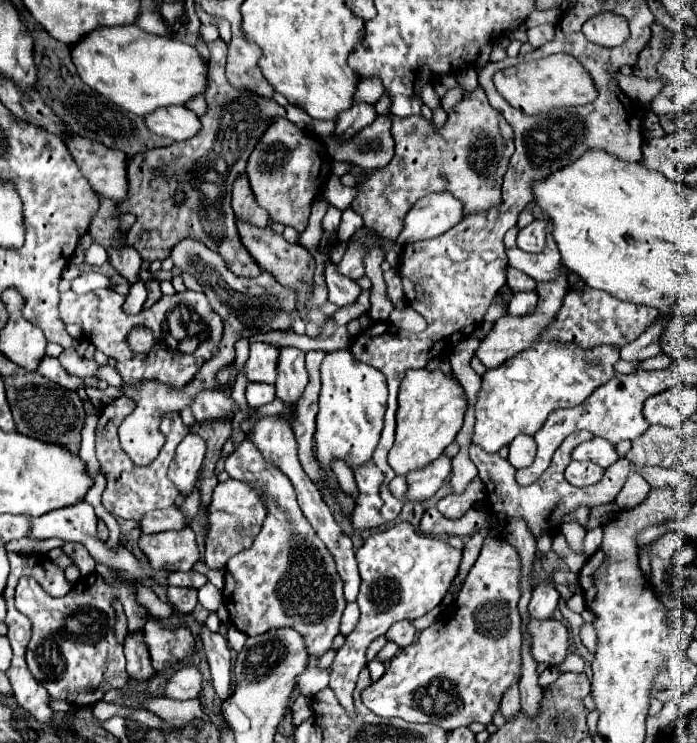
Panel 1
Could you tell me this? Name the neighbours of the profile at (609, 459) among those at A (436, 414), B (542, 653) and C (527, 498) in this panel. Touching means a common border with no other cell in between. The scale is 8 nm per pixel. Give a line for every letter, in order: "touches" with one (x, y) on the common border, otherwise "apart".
A: apart
B: apart
C: touches (580, 444)

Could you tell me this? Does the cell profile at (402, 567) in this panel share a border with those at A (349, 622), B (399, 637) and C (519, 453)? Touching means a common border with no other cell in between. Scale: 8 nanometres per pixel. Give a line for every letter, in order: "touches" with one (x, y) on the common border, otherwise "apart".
A: touches (357, 619)
B: touches (396, 623)
C: apart

